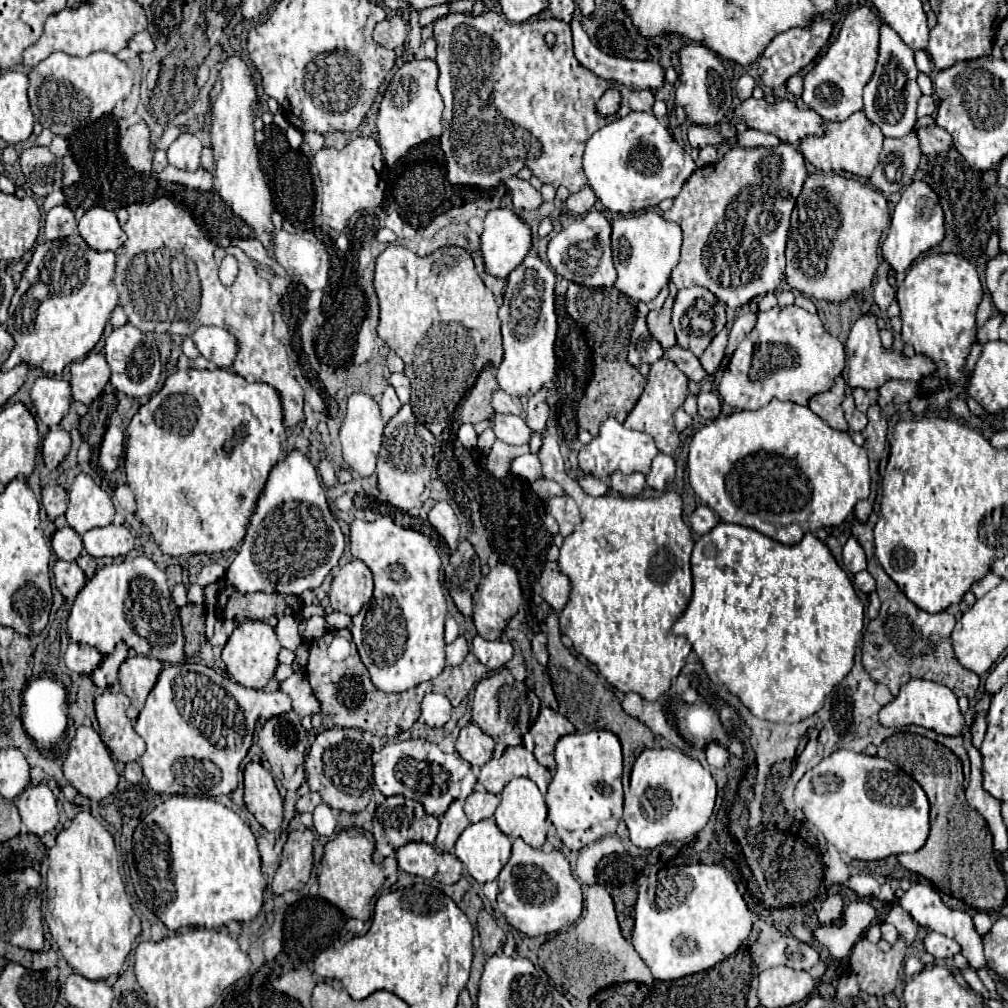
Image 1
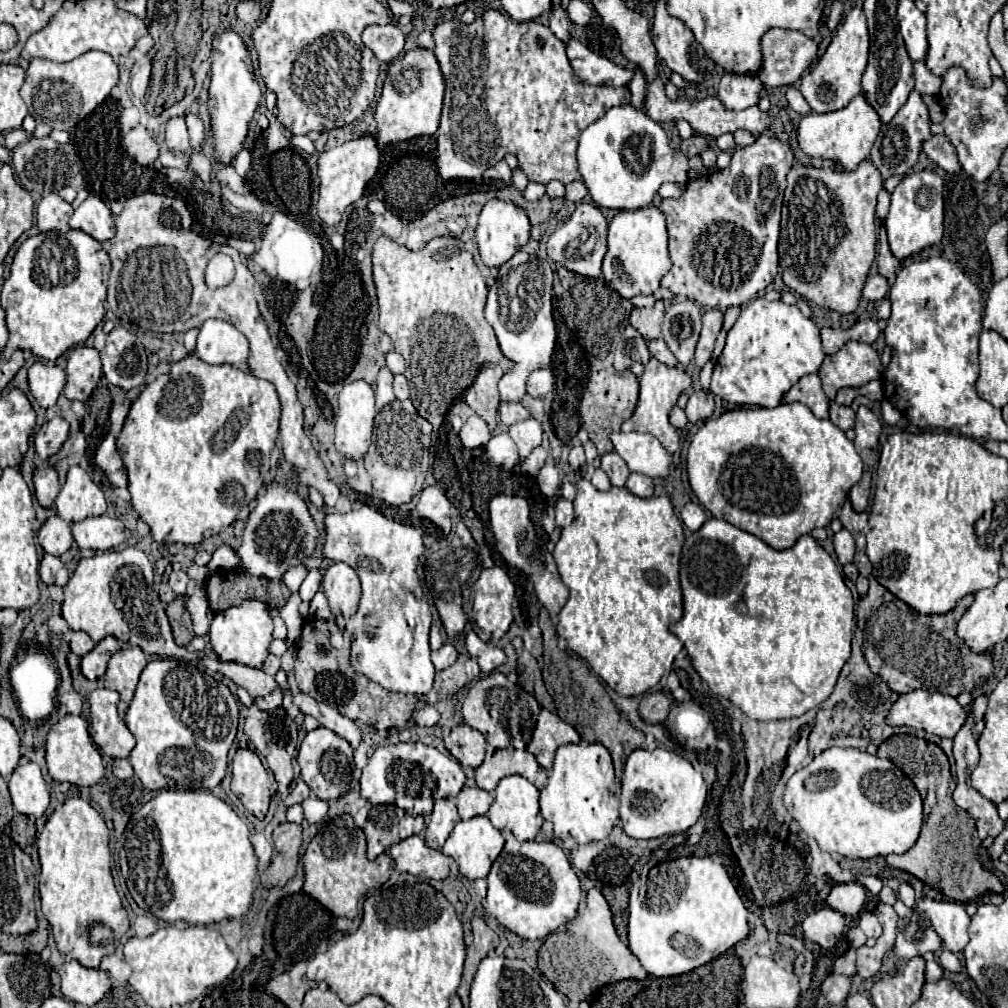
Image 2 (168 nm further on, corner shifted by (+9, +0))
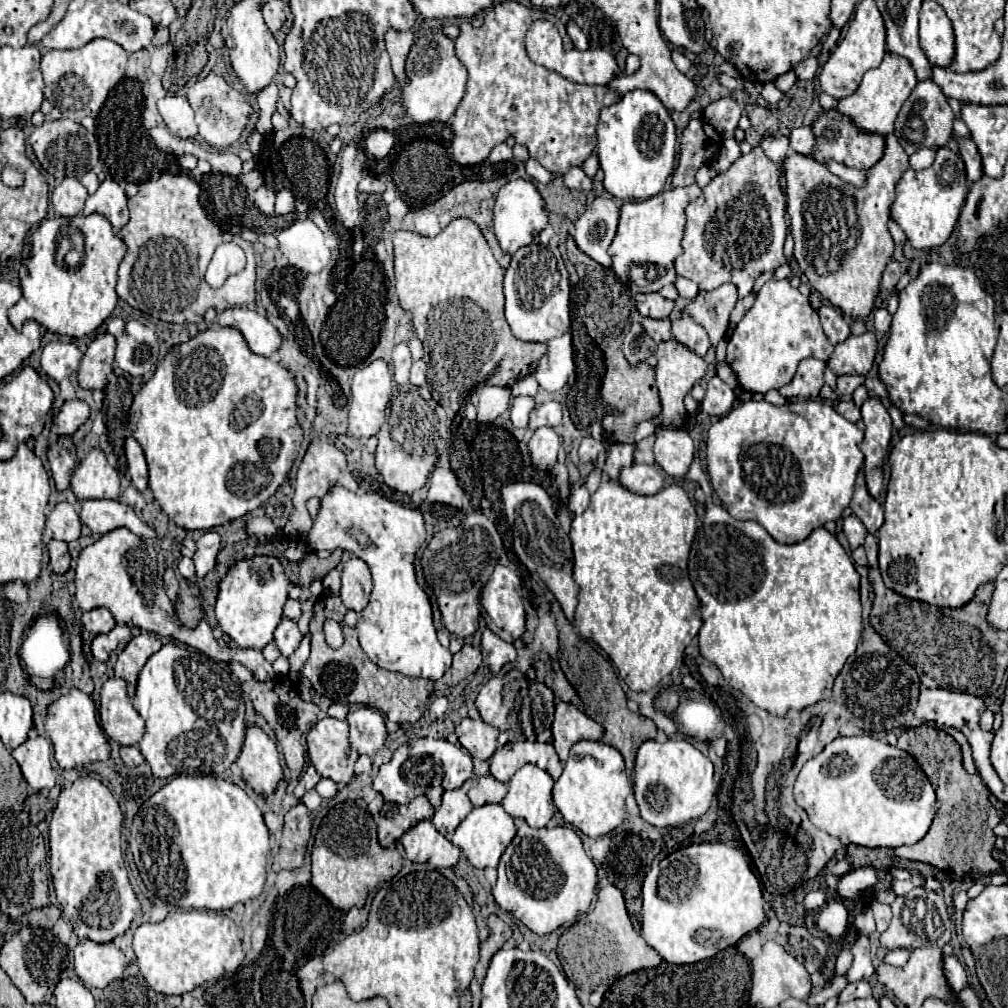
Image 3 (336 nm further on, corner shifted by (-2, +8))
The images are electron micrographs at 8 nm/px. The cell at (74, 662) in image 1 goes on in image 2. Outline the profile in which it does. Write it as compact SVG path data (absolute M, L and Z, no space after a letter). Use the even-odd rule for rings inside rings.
M74 631L72 633L72 637L70 637L70 649L76 653L76 655L86 655L88 651L92 651L94 649L94 641L88 637L88 633L84 633L84 631Z

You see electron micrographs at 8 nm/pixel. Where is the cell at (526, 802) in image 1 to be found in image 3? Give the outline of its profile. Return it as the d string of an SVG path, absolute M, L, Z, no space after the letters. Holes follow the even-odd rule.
M525 765L511 777L507 787L509 791L501 805L511 817L525 819L533 829L541 829L549 823L555 805L551 799L553 779L547 771L537 765Z

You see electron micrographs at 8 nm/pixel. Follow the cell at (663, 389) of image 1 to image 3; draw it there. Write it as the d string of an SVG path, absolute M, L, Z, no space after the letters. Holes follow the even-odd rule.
M675 339L659 343L657 351L655 351L657 367L655 367L655 383L659 389L659 399L661 399L661 413L655 415L651 419L651 423L657 429L683 429L685 421L687 421L687 411L683 407L683 397L691 391L691 387L705 377L707 365L701 357L697 357L695 353L691 353L689 349L683 349L683 345L679 345Z

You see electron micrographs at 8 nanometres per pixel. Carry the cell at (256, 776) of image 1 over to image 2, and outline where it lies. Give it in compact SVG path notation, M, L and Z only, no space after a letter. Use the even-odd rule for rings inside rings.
M238 749L232 759L232 793L250 813L264 819L270 805L270 779L252 749Z

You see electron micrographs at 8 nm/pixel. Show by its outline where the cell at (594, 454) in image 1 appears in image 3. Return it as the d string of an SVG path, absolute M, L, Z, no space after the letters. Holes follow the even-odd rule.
M661 429L655 433L655 463L671 477L685 477L693 463L695 443L685 429Z

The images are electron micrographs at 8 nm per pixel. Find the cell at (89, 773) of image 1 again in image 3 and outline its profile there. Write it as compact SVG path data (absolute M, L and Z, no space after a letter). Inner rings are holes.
M71 689L67 695L57 699L45 717L45 729L51 737L55 761L61 769L75 769L95 761L107 761L111 755L109 741L97 723L97 709L89 695L79 689Z

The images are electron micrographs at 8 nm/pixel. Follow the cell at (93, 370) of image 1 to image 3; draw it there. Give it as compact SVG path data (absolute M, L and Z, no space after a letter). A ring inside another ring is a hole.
M105 333L95 337L81 361L77 379L83 389L103 389L107 385L107 375L113 369L115 355L115 337Z

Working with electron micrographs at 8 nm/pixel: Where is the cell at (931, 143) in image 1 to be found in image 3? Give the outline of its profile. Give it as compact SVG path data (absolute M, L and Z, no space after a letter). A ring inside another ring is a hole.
M955 137L955 141L959 147L959 157L963 159L965 169L967 169L967 179L977 181L983 175L983 171L981 171L981 157L975 149L973 139L971 137Z

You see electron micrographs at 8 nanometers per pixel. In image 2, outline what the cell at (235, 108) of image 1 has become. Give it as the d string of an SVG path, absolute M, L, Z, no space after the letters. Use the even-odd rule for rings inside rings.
M224 31L212 39L212 83L210 83L210 101L208 109L212 115L212 141L216 159L220 163L230 163L248 135L248 123L260 103L260 85L254 75L254 65L250 51L246 49L242 37L234 31Z

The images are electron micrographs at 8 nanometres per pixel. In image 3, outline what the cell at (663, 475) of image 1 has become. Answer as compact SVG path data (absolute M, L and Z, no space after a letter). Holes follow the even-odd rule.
M633 463L631 467L621 469L617 481L639 495L655 495L663 487L663 475L655 465Z

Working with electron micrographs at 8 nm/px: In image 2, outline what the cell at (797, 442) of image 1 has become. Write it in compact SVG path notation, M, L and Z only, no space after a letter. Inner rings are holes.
M790 403L790 405L778 405L774 409L764 409L764 407L756 407L756 409L734 409L734 411L726 411L722 413L718 419L708 419L706 423L700 425L698 433L694 435L690 449L688 449L688 479L690 479L690 487L696 493L700 505L704 509L708 509L714 517L718 519L726 519L732 525L740 527L742 531L748 531L752 535L756 535L758 539L762 539L766 545L770 545L772 549L788 549L796 543L798 537L812 533L812 529L816 527L828 527L830 521L836 517L838 509L842 507L850 487L854 483L858 483L862 477L862 459L854 449L854 443L848 441L848 437L844 435L842 429L838 429L832 421L828 419L816 419L812 415L812 411L802 405L802 403Z

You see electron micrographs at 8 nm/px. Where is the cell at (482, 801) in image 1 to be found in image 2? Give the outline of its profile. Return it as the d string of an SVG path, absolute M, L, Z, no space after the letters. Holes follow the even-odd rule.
M464 787L458 795L456 795L456 805L460 811L462 819L472 819L476 815L486 815L490 805L492 805L494 797L492 793L480 789L480 787Z

